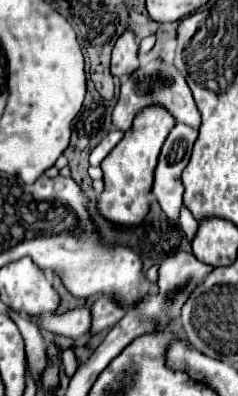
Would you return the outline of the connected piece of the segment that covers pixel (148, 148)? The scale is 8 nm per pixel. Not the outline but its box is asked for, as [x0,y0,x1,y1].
[98,105,176,227]

